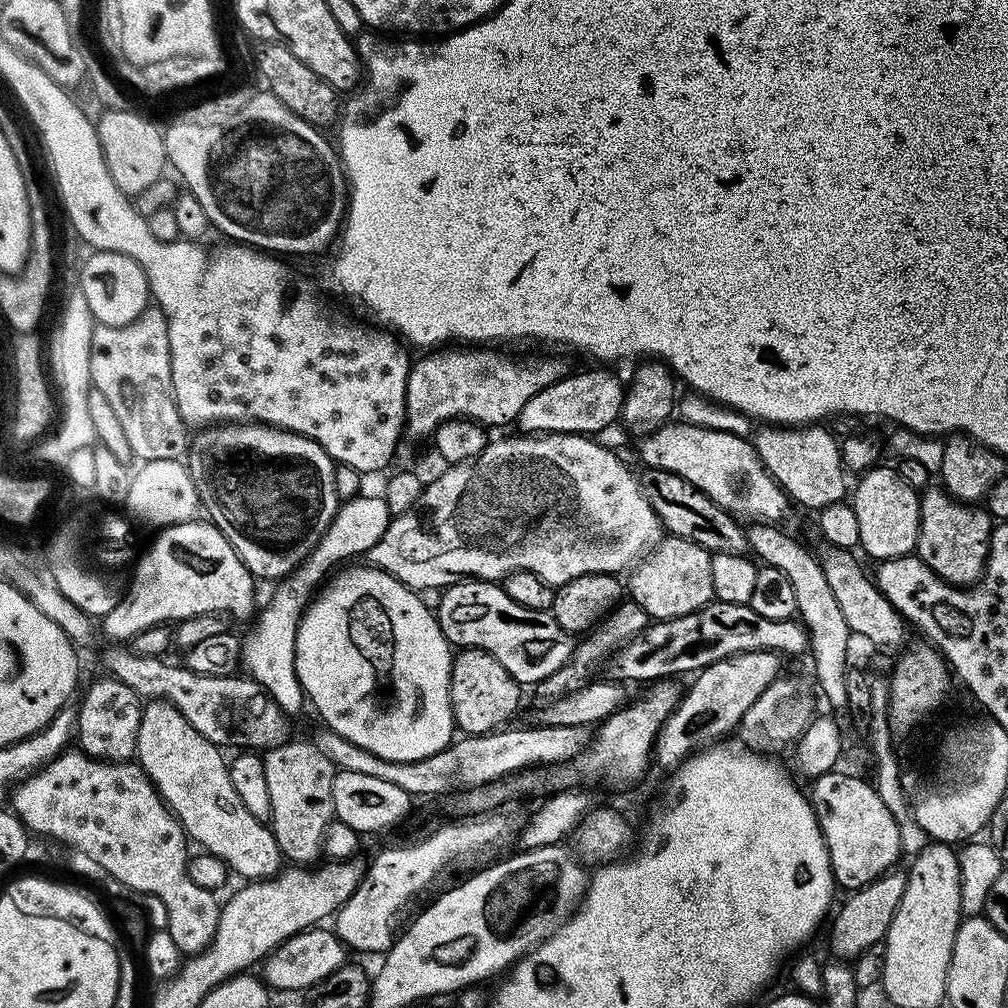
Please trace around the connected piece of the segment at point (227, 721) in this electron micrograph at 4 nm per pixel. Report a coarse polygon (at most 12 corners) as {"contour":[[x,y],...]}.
{"contour":[[131,646],[109,677],[169,700],[211,744],[267,750],[289,717],[244,674],[203,676]]}

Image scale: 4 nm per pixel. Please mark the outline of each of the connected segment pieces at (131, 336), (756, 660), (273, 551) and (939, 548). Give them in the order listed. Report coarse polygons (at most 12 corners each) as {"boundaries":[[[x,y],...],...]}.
{"boundaries":[[[168,319],[97,323],[91,387],[137,461],[180,460]],[[770,650],[699,671],[663,724],[655,761],[675,768],[735,731],[779,679]],[[259,422],[197,432],[207,519],[279,582],[335,517],[338,468]],[[943,487],[920,496],[915,555],[948,584],[971,586],[994,517]]]}

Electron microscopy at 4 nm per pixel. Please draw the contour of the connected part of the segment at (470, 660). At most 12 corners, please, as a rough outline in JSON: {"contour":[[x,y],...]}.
{"contour":[[489,652],[452,657],[457,729],[482,736],[509,723],[522,686]]}

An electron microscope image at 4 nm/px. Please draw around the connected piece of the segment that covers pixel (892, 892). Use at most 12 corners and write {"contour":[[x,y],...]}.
{"contour":[[893,870],[835,909],[833,957],[855,961],[881,943],[906,894]]}

